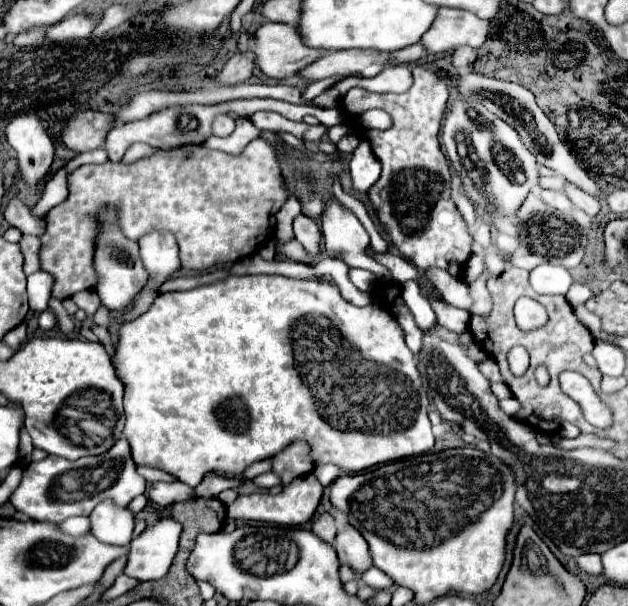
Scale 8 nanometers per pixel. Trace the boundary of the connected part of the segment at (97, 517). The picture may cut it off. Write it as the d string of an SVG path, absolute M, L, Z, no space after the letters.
M110 500L100 502L100 506L96 506L90 514L90 532L110 546L128 546L132 542L132 528L132 512L128 508L114 506Z

